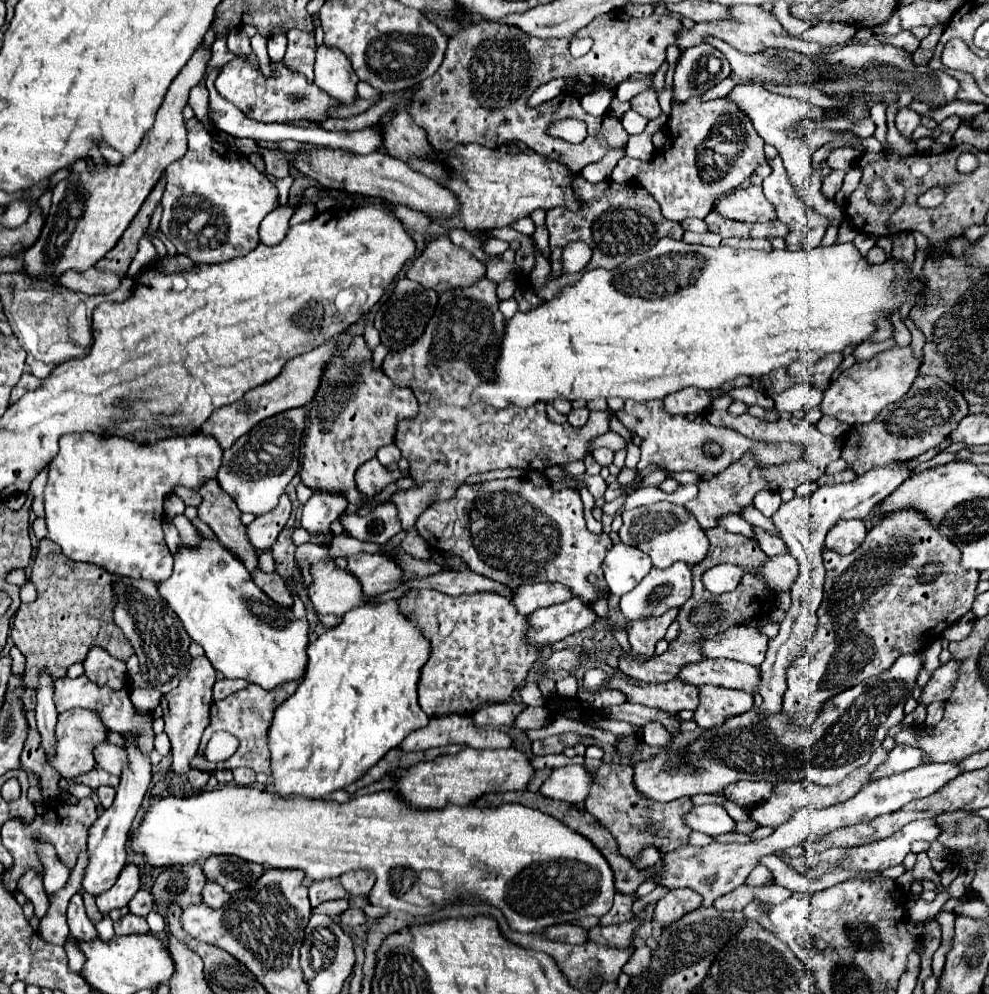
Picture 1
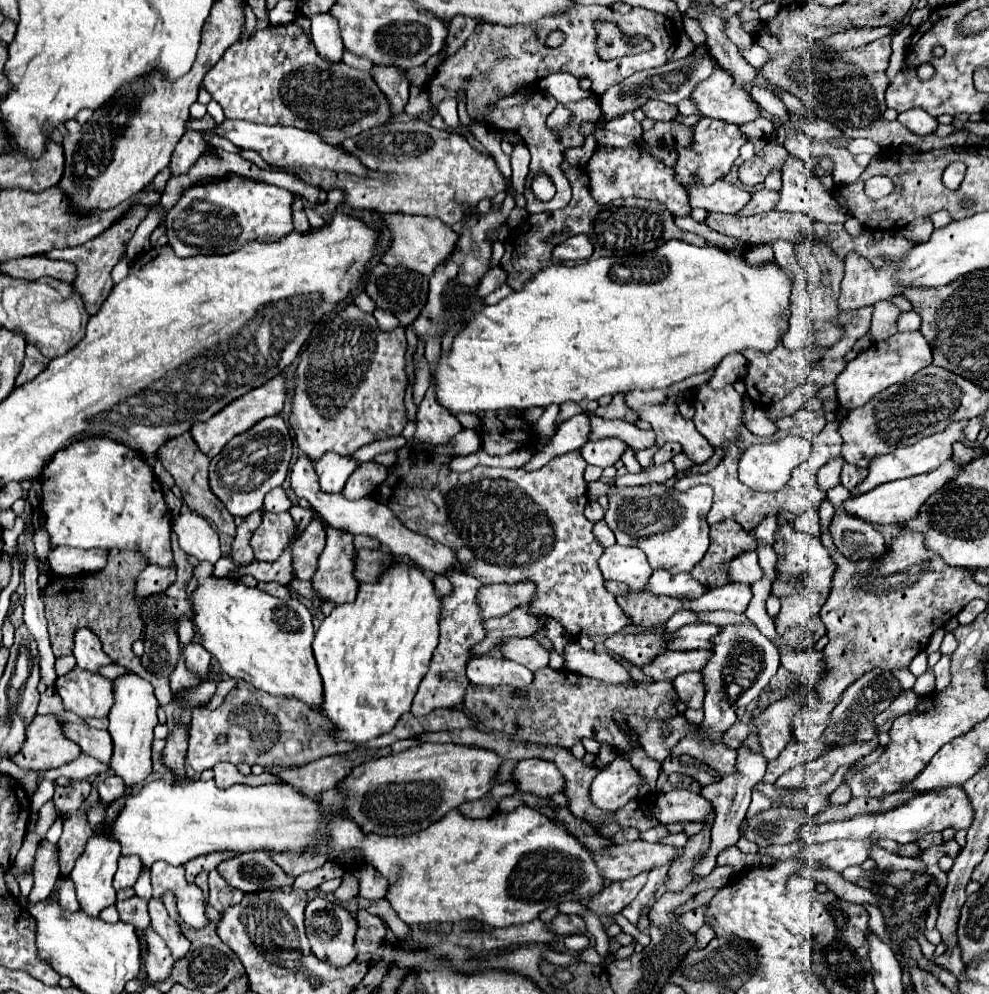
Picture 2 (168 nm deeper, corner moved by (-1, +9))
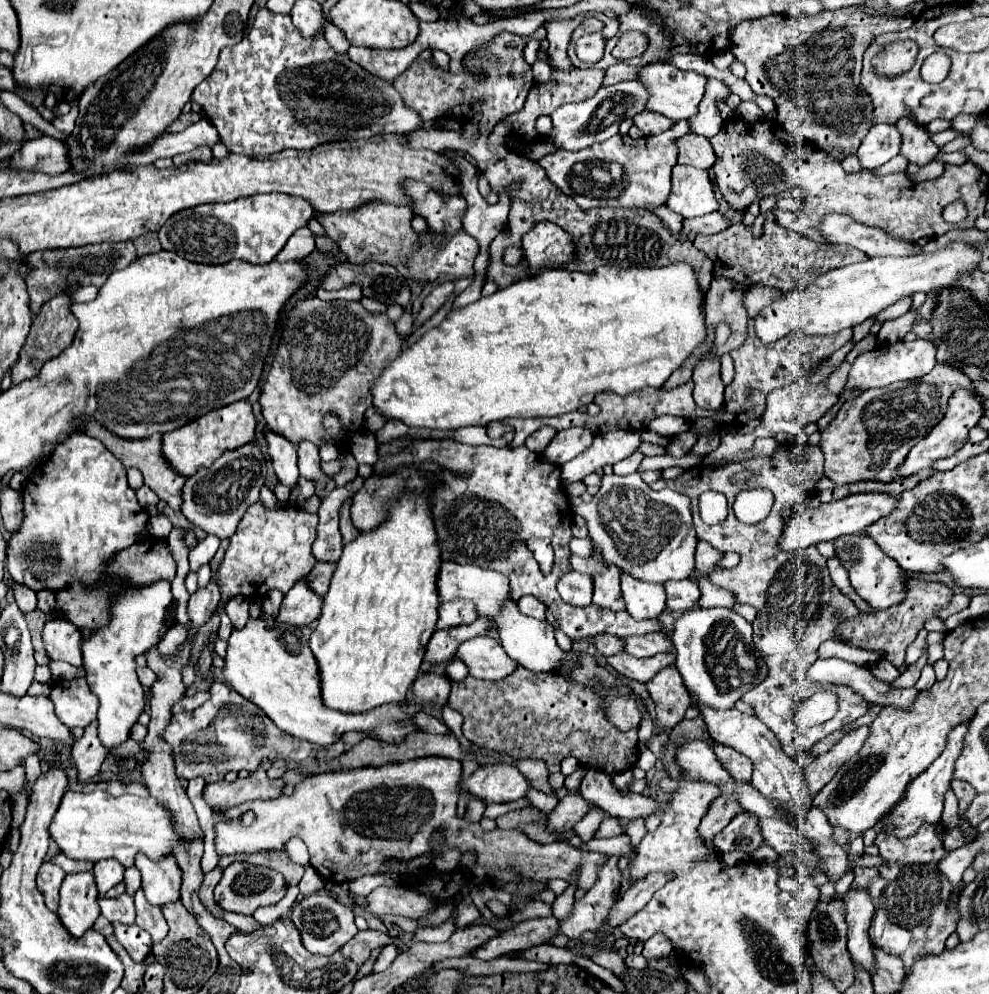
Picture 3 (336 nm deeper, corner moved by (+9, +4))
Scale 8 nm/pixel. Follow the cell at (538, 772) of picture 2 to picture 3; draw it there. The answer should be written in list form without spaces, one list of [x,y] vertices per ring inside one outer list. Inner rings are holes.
[[[507,763],[483,765],[475,773],[461,781],[459,791],[469,793],[483,803],[507,803],[521,799],[529,789],[529,781],[517,771],[517,767]]]

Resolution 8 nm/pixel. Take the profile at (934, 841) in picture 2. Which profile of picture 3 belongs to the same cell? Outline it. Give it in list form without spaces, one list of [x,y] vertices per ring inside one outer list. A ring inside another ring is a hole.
[[[923,823],[919,827],[919,831],[913,837],[907,839],[899,839],[893,837],[885,831],[885,827],[881,827],[875,845],[879,847],[879,855],[885,859],[881,865],[877,867],[869,867],[869,869],[857,869],[855,873],[855,883],[859,887],[869,887],[871,893],[871,901],[875,905],[875,917],[869,929],[869,937],[873,941],[873,945],[881,947],[883,951],[889,951],[891,955],[897,955],[903,963],[905,969],[909,969],[917,959],[921,959],[923,955],[929,953],[941,953],[945,949],[945,941],[947,937],[955,931],[957,921],[959,921],[959,907],[957,903],[949,909],[947,903],[953,895],[959,895],[963,889],[963,883],[959,885],[951,885],[949,879],[945,875],[939,873],[937,863],[947,855],[947,851],[943,849],[943,841],[937,837],[935,833],[935,823]]]

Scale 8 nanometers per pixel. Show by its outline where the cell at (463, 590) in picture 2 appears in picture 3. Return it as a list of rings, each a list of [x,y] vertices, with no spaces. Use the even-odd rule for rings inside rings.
[[[423,673],[417,677],[413,683],[413,695],[417,701],[431,701],[437,705],[445,705],[449,697],[449,679],[447,675],[433,675],[433,673]]]

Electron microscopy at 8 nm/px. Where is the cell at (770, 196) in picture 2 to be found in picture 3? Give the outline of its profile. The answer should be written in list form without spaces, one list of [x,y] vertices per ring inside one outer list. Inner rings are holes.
[[[717,211],[709,213],[709,215],[701,215],[701,217],[693,217],[693,219],[683,219],[683,233],[703,233],[703,235],[709,235],[709,233],[719,233],[723,229],[729,227],[729,219],[725,219],[723,215],[719,215]]]

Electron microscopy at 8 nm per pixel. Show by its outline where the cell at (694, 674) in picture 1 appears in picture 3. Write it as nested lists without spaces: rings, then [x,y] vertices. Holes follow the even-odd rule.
[[[615,653],[607,657],[607,665],[611,665],[617,673],[621,673],[627,679],[635,679],[641,683],[647,683],[661,667],[673,665],[673,653],[657,653],[653,657],[637,659],[625,653]]]

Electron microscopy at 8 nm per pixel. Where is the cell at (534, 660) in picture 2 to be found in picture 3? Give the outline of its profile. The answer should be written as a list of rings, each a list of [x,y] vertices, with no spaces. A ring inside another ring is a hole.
[[[491,637],[467,639],[457,647],[455,659],[467,665],[471,677],[489,679],[489,681],[503,679],[509,673],[513,673],[517,667],[517,663],[513,663],[513,659],[505,655],[497,639],[491,639]]]

